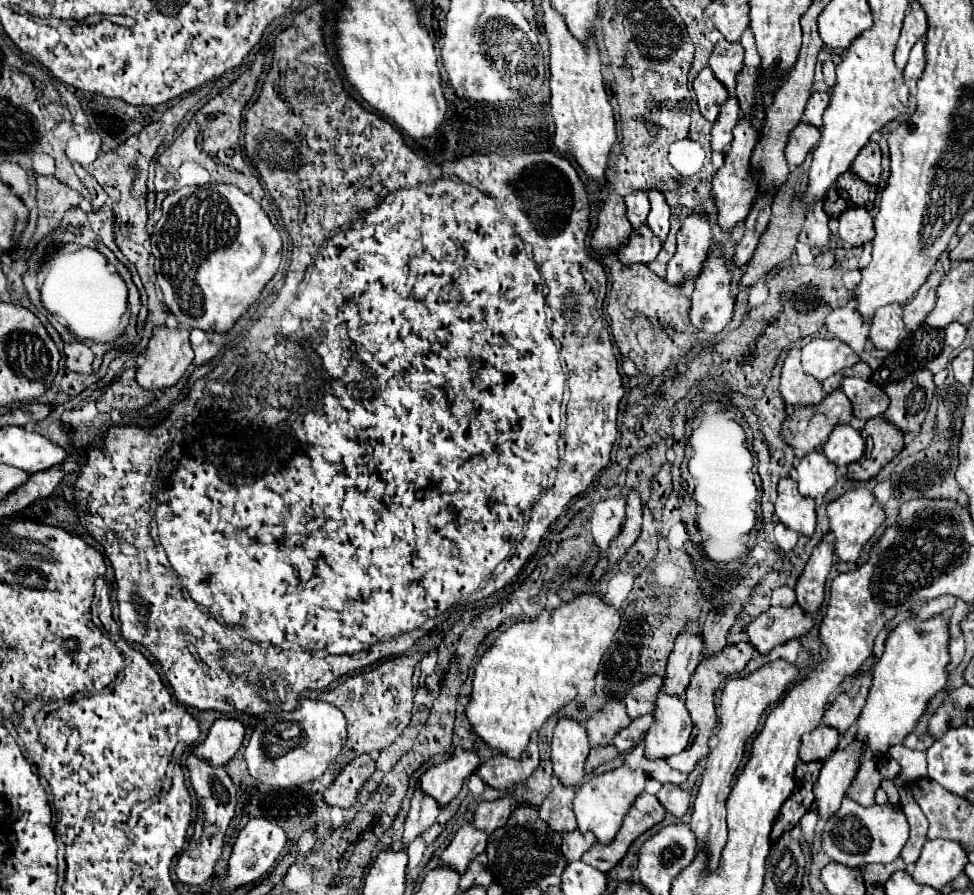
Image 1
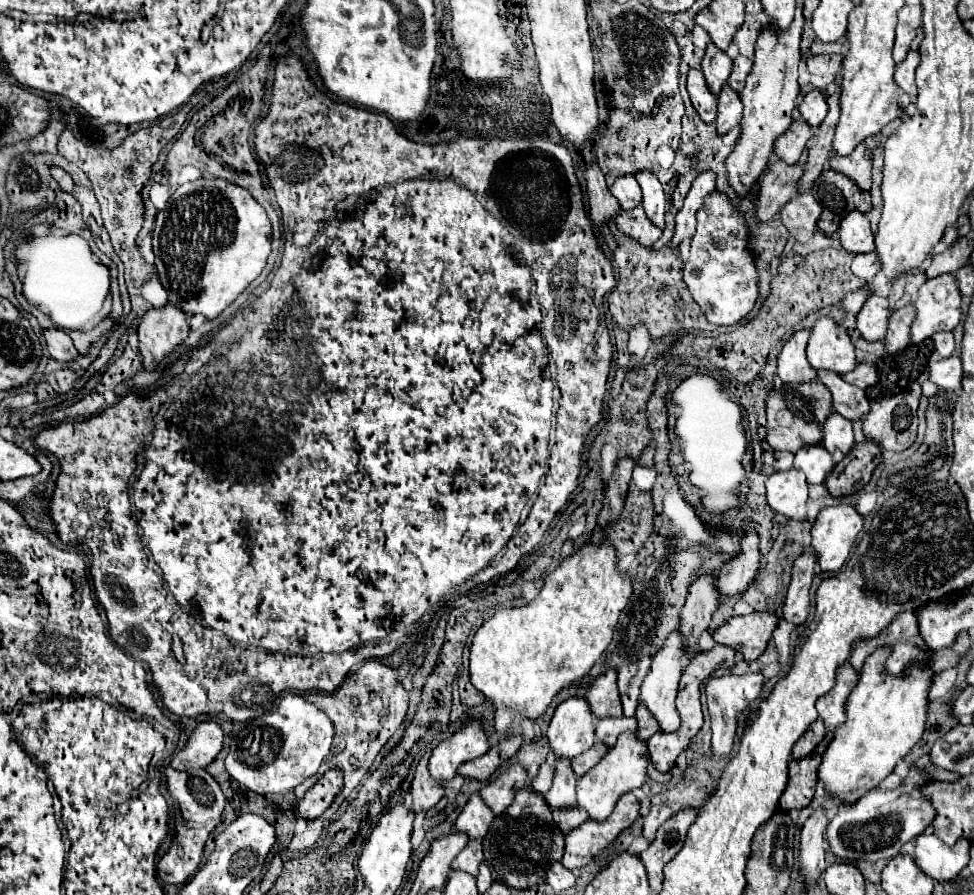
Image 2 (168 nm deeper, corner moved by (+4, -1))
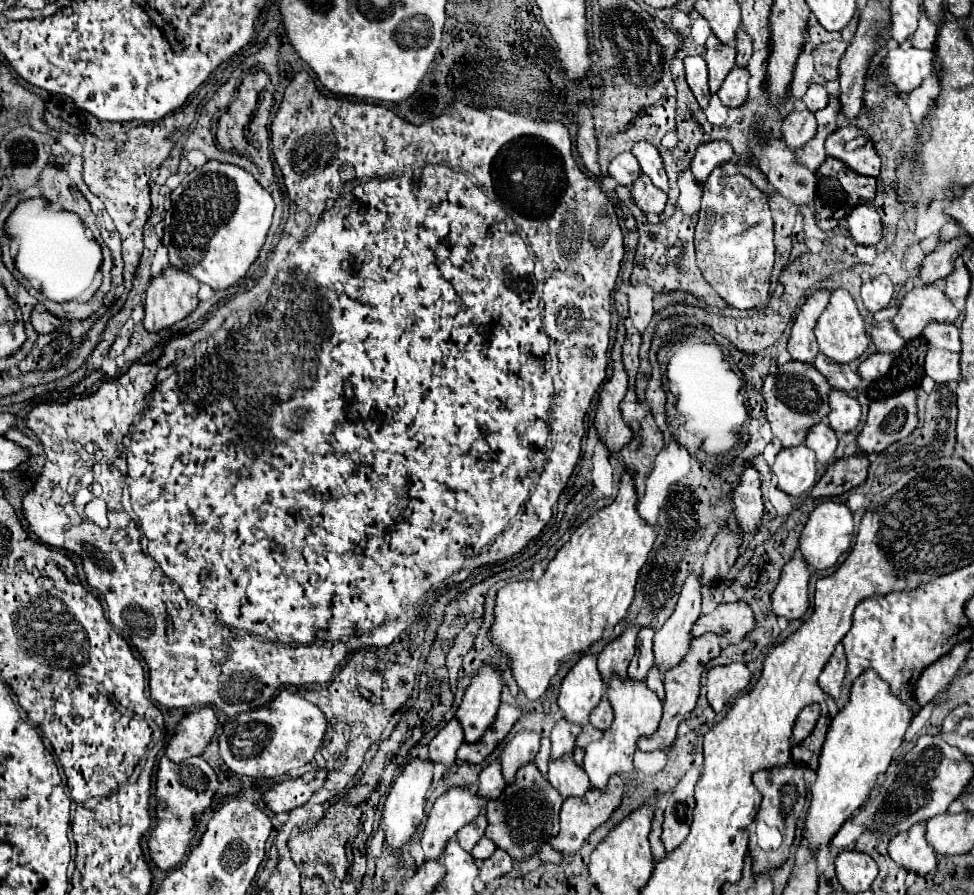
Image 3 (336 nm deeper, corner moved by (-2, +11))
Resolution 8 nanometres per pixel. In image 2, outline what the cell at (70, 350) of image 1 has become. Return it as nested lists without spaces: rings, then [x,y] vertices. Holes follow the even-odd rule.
[[[46,328],[46,330],[42,330],[42,336],[44,336],[48,352],[50,352],[50,356],[54,360],[58,360],[58,362],[70,362],[70,360],[74,360],[78,356],[78,350],[74,348],[70,336],[64,330]]]

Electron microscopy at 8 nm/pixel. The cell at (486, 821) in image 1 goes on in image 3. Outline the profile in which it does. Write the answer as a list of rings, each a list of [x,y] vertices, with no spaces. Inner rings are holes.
[[[518,732],[504,748],[502,756],[500,756],[500,764],[502,764],[502,776],[506,780],[506,784],[514,782],[514,776],[518,772],[520,766],[534,762],[536,754],[540,750],[540,736],[536,732]]]

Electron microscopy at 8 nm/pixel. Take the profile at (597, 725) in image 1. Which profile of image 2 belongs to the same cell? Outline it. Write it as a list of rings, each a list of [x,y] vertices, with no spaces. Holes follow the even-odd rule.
[[[606,668],[598,678],[588,684],[586,700],[596,718],[622,716],[622,702],[616,688],[616,670]]]

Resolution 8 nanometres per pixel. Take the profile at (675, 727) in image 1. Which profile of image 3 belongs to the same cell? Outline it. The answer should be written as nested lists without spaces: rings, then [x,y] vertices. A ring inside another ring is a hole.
[[[694,572],[694,574],[688,576],[688,580],[682,586],[682,592],[680,592],[674,614],[664,622],[664,626],[654,636],[654,664],[660,672],[660,678],[664,678],[668,670],[676,668],[684,660],[684,656],[690,652],[690,642],[694,638],[692,628],[702,614],[700,604],[702,604],[702,586],[700,586],[700,580],[698,580],[698,572]]]

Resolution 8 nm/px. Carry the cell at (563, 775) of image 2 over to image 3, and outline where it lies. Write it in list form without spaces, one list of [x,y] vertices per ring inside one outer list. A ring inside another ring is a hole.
[[[558,720],[554,730],[552,730],[552,758],[560,760],[566,754],[572,754],[574,744],[576,744],[576,736],[580,734],[580,726],[572,726],[570,722]]]

